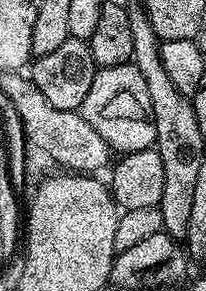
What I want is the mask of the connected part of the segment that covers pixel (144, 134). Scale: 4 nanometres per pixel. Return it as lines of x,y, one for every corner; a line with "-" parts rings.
132,62
100,68
91,81
91,89
87,89
87,97
83,97
79,114
85,118
87,125
91,125
91,129
95,129
95,133
99,133
99,137
103,137
103,141
109,143
114,152
142,151
156,144
147,81
143,81
143,73
139,73

